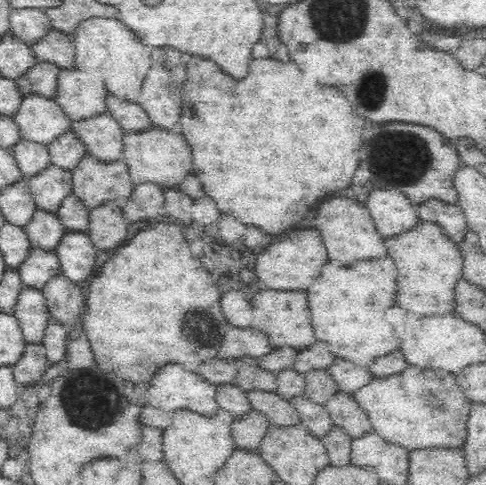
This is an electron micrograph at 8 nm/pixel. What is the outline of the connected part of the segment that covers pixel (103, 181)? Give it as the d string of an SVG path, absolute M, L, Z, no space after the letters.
M85 154L70 169L71 189L81 199L85 208L91 209L103 204L107 199L124 201L133 190L127 165L121 158L103 162Z

